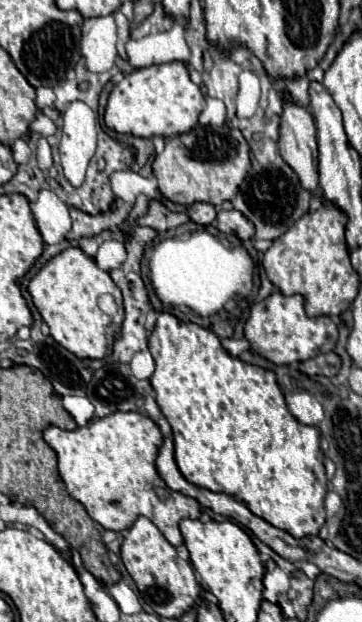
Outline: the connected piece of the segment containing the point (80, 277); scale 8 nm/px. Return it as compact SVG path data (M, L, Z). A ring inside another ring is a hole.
M67 248L59 256L51 258L31 280L29 294L37 306L41 318L51 330L51 336L69 352L79 358L107 358L113 352L115 332L121 330L123 322L123 302L121 290L115 286L111 276L101 270L95 260L91 260L79 248ZM101 294L111 294L119 306L115 316L107 316L99 310L97 298Z

